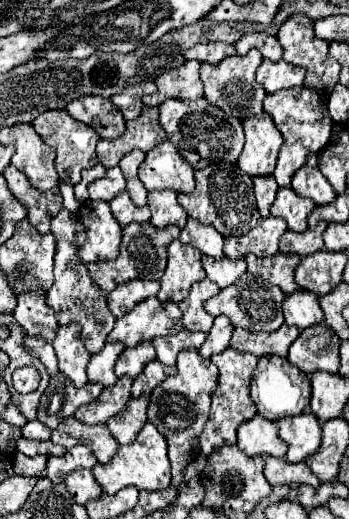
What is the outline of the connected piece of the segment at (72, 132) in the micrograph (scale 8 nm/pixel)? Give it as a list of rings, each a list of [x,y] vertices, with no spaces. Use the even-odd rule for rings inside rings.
[[[48,110],[48,112],[42,112],[32,124],[34,124],[36,132],[40,134],[40,138],[56,150],[56,160],[54,162],[56,162],[56,170],[58,170],[62,180],[66,180],[70,184],[78,184],[80,182],[80,172],[84,168],[92,168],[92,166],[98,164],[96,142],[100,140],[100,136],[94,132],[94,128],[70,118],[68,112]]]

